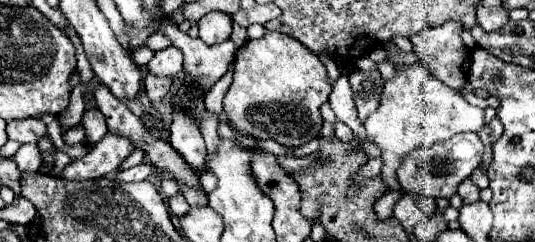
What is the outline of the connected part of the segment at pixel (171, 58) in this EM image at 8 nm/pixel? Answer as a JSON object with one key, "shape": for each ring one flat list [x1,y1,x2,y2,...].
{"shape":[[167,46,155,52,153,60,147,64,147,70,157,76,177,76,183,72,183,52,175,46]]}

